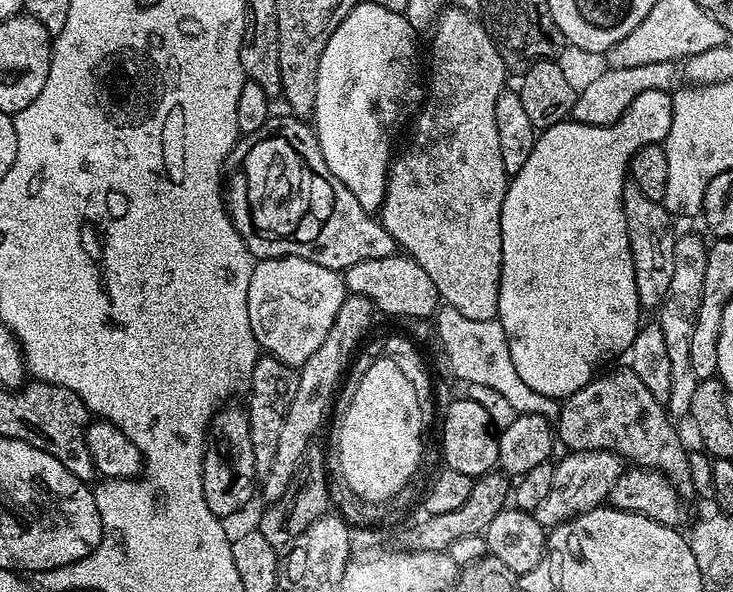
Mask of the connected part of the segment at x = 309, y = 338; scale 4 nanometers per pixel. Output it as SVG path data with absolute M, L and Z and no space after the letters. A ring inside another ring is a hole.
M297 256L257 259L252 266L248 291L250 330L254 330L256 343L267 355L278 358L283 364L302 365L318 346L322 346L326 334L330 334L330 326L334 326L334 318L338 318L338 306L342 306L345 295L343 275L335 268L318 266L318 262Z

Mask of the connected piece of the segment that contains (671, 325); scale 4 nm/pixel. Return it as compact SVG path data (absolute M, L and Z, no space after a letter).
M677 235L674 246L674 279L670 281L670 290L658 309L662 338L666 338L666 351L670 353L670 398L666 402L666 408L673 417L684 418L689 415L696 388L697 378L690 366L690 338L694 334L702 302L707 257L708 244L705 241L700 241L696 236Z

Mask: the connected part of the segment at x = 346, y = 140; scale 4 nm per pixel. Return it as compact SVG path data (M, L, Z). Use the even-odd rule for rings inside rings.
M357 2L354 10L342 18L338 30L330 34L330 42L326 42L326 50L322 50L322 62L318 62L314 135L322 146L322 158L326 158L330 174L334 174L334 178L358 198L358 206L362 206L364 212L375 213L383 206L388 170L394 159L392 139L400 123L417 111L422 100L416 36L417 29L412 27L407 15L386 10L386 6L374 6L371 2Z

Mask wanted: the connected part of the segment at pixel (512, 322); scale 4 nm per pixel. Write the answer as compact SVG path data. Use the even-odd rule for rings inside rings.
M646 90L646 94L638 94L630 106L613 124L599 128L589 124L580 124L571 118L561 124L543 129L537 135L534 150L530 150L530 158L526 158L522 170L518 170L508 181L506 198L502 202L500 225L502 226L502 274L500 275L500 293L498 294L498 319L510 346L510 358L514 358L514 370L518 370L518 378L530 386L538 394L551 400L564 401L567 396L582 390L597 375L596 363L611 352L627 353L632 347L637 332L642 327L642 309L638 298L638 286L634 284L634 262L630 254L630 238L626 230L626 214L624 213L624 186L630 176L630 165L633 154L647 144L658 144L670 134L672 121L672 97L665 90Z

